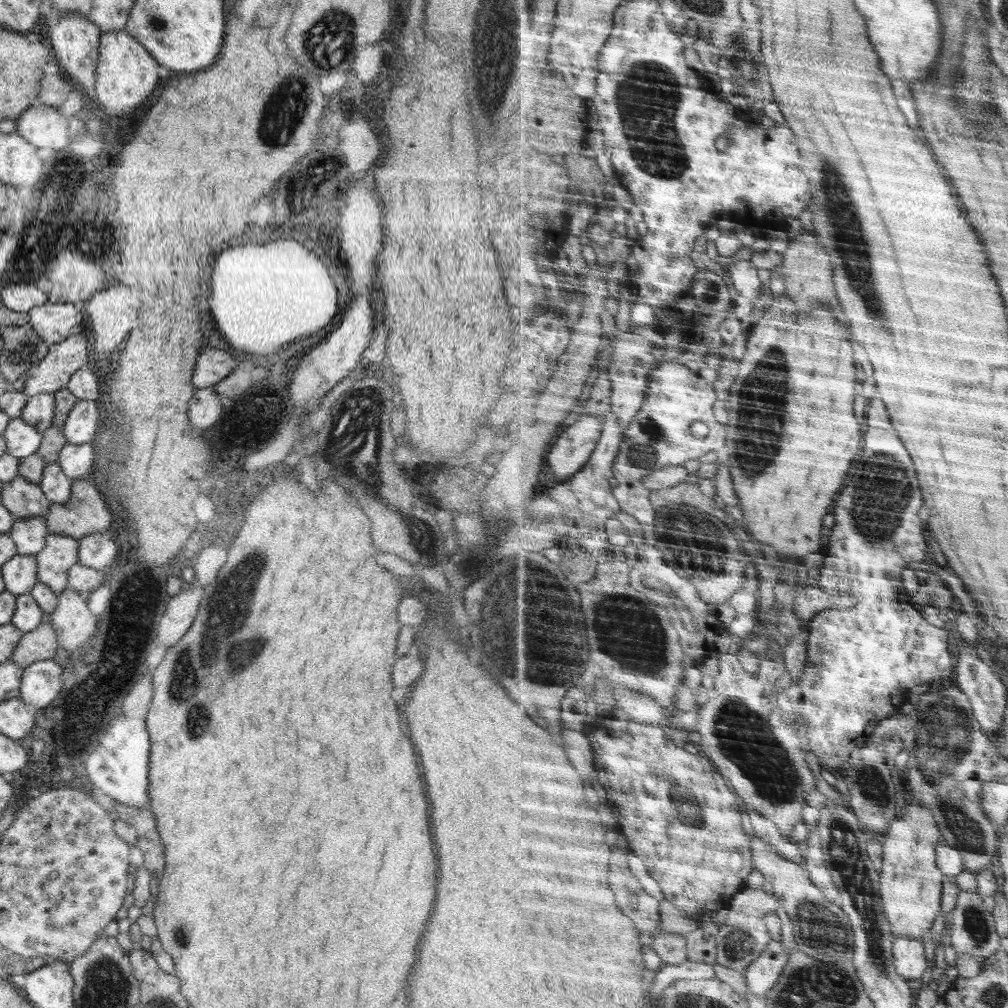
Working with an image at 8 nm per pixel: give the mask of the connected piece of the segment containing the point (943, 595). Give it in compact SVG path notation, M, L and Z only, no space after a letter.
M930 573L925 583L920 586L920 590L914 592L911 597L915 608L918 605L922 607L925 605L933 606L940 609L944 615L949 610L956 611L952 590L940 580L937 574Z

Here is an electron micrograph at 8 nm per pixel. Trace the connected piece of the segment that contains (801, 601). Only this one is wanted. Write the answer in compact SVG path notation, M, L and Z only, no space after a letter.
M808 588L800 592L798 596L798 614L806 621L814 620L820 612L824 612L826 608L854 608L856 600L854 598L836 598L830 596L826 590L822 588Z

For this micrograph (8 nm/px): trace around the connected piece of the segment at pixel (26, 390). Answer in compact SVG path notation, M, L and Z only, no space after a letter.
M84 334L53 343L47 355L11 383L13 390L29 397L40 393L53 394L64 388L70 377L88 360L88 340Z

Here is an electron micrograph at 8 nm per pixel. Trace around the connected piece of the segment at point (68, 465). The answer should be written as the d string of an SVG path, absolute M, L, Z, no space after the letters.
M66 443L58 453L57 463L70 479L88 479L94 464L94 443Z

